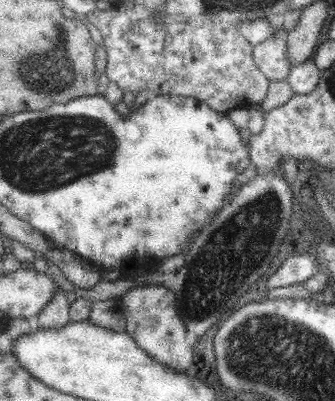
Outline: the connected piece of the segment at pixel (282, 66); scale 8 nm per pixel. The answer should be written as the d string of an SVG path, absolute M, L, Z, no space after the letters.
M282 26L252 48L252 58L258 70L269 81L282 81L287 77L290 63L286 59L286 36Z

